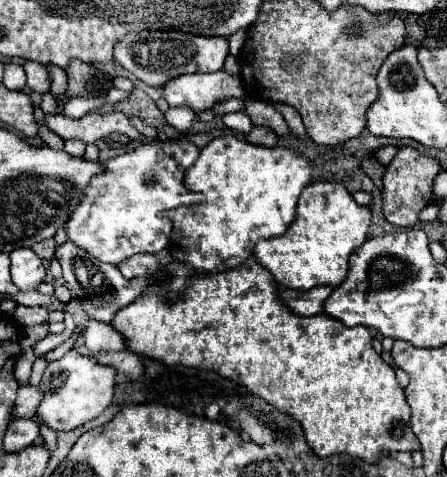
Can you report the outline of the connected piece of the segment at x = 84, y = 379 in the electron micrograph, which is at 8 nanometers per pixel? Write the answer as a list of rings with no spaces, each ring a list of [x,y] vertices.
[[[77,350],[67,352],[61,360],[51,362],[43,374],[41,380],[41,388],[45,390],[45,398],[37,410],[37,416],[41,420],[45,420],[53,430],[73,430],[77,426],[83,426],[85,422],[97,418],[111,402],[113,402],[113,394],[115,394],[115,374],[117,370],[113,366],[105,366],[99,364],[93,356],[89,354],[79,354]]]

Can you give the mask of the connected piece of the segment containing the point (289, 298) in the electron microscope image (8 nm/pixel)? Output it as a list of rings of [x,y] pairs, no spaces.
[[[317,286],[307,292],[301,290],[289,290],[281,288],[281,298],[283,302],[299,316],[317,316],[323,312],[323,304],[333,292],[331,286]]]

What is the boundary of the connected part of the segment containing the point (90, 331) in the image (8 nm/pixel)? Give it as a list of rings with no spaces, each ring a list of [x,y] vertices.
[[[91,320],[85,326],[83,334],[85,334],[85,346],[89,348],[91,354],[127,350],[127,342],[123,340],[123,336],[111,324]]]

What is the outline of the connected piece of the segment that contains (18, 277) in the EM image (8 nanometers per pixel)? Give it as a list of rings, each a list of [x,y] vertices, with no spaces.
[[[21,248],[21,250],[13,250],[11,256],[11,278],[13,284],[23,290],[35,290],[37,284],[43,282],[45,276],[45,266],[41,262],[41,258],[31,250],[31,248]]]

